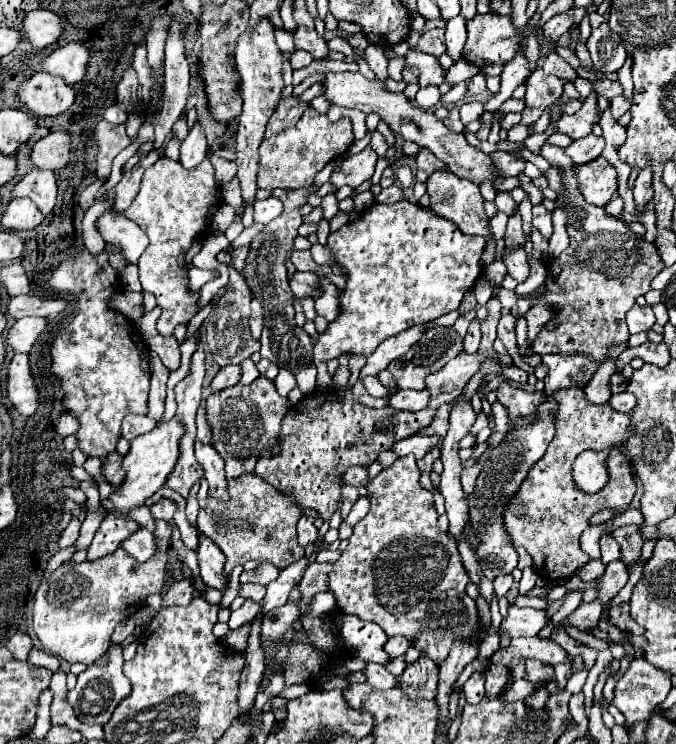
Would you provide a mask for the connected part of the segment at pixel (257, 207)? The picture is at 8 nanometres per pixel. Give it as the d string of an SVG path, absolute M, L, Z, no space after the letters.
M267 197L263 201L255 201L253 203L253 219L257 223L269 223L271 219L275 219L277 215L283 213L283 203L275 197Z

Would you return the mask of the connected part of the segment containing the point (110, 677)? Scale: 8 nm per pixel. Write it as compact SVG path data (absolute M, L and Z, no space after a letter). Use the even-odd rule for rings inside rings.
M111 645L107 649L107 653L105 653L107 663L105 665L89 665L83 673L79 673L75 689L67 691L67 703L75 709L75 715L83 723L89 723L89 725L93 725L93 723L97 723L97 725L107 723L109 717L111 717L111 713L113 713L113 709L131 691L131 683L123 675L123 657L121 657L121 651L123 651L121 645Z

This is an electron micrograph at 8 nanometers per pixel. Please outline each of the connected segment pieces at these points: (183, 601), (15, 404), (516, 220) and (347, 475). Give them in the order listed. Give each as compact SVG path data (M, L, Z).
M181 579L177 583L173 583L169 587L169 591L165 593L163 597L163 607L169 607L169 605L187 605L191 601L191 593L193 593L193 579Z
M17 353L7 369L7 401L19 415L29 417L37 409L37 391L27 365L27 353Z
M515 211L515 215L511 215L509 221L507 221L507 231L505 231L505 235L509 235L511 245L513 245L513 241L515 241L515 245L517 245L517 243L519 243L519 245L525 245L521 223L523 223L523 221L521 221L521 213L519 213L519 211Z
M349 467L343 475L341 475L343 483L351 483L355 487L359 485L367 485L367 471L365 467Z

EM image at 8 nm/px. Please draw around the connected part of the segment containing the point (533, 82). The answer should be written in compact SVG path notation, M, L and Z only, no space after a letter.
M535 69L535 73L531 73L531 77L525 81L525 89L525 109L521 113L521 123L527 125L535 123L541 111L563 95L563 79Z

